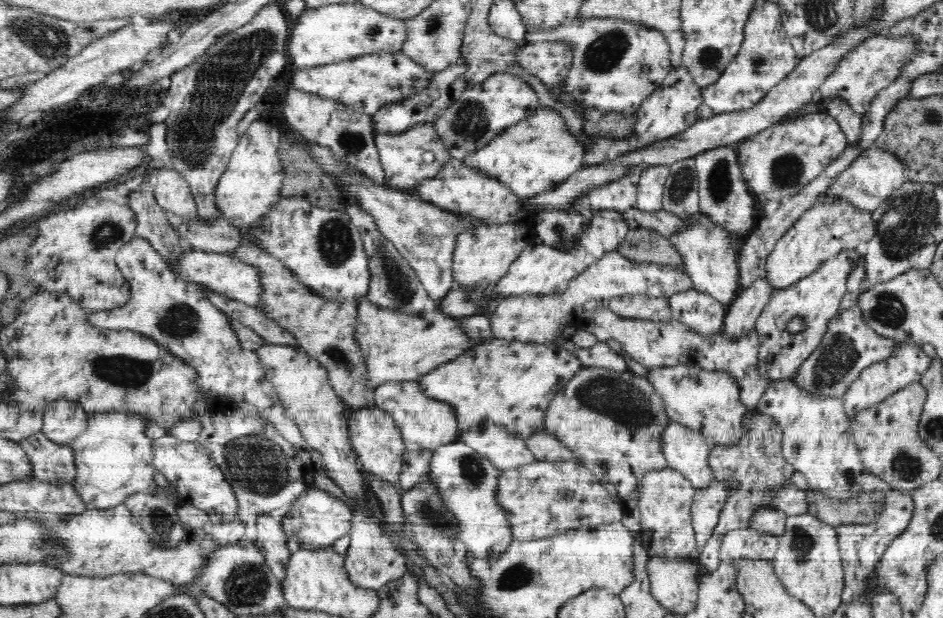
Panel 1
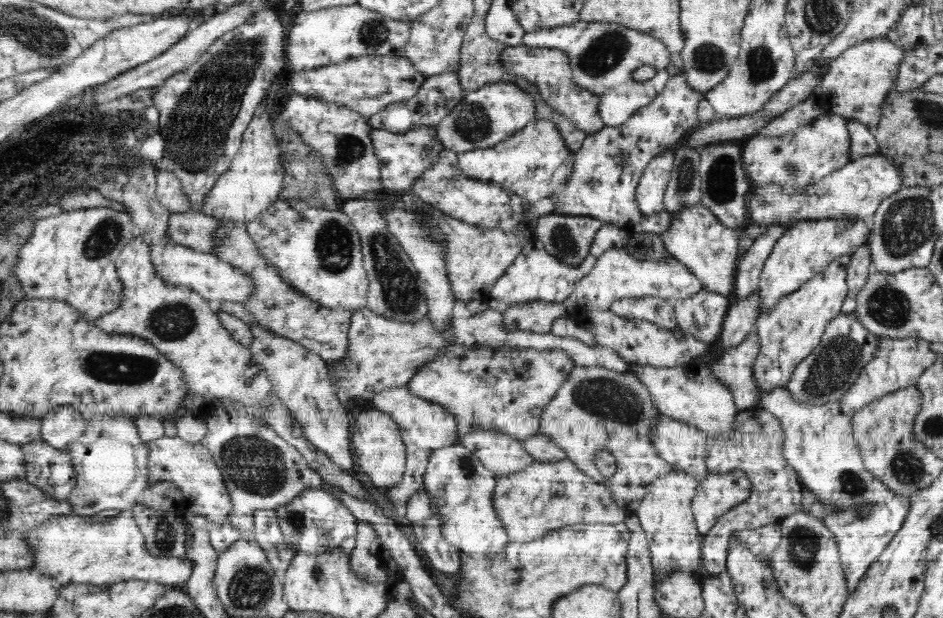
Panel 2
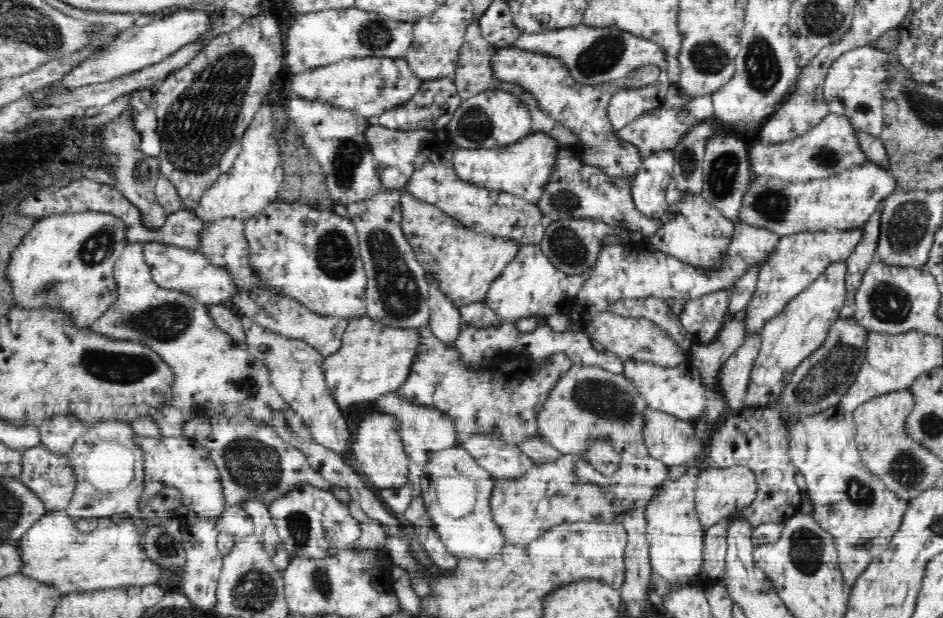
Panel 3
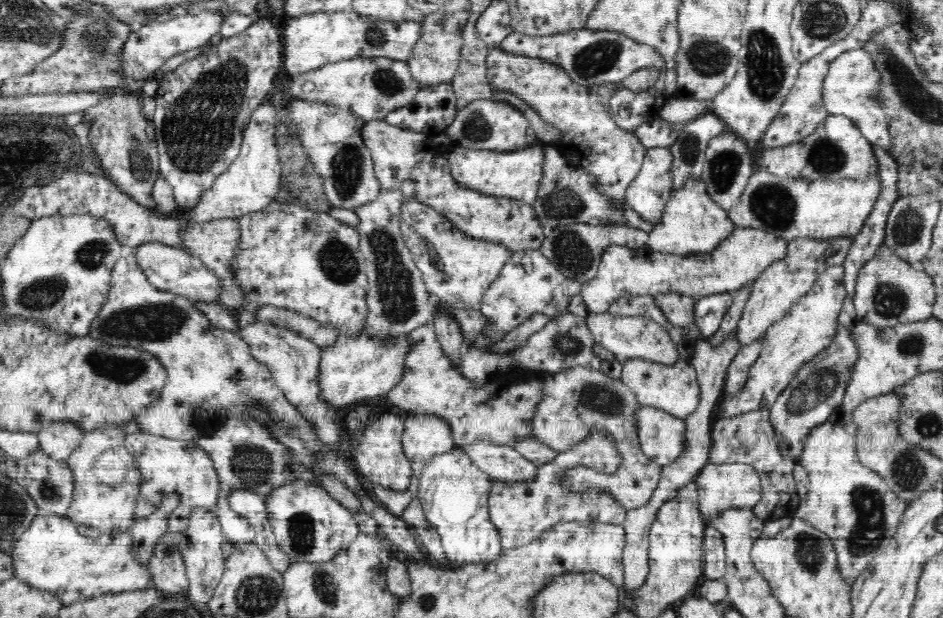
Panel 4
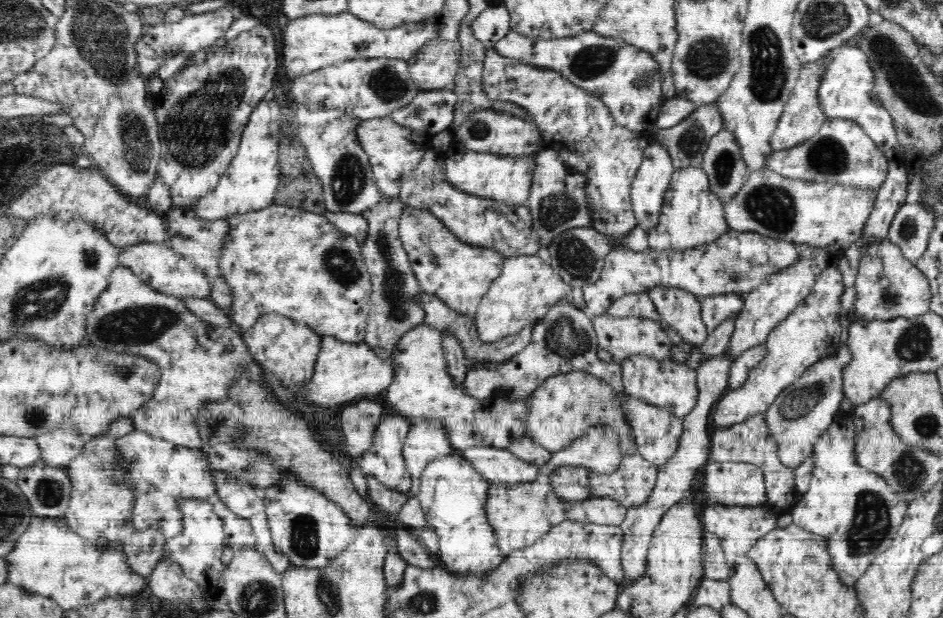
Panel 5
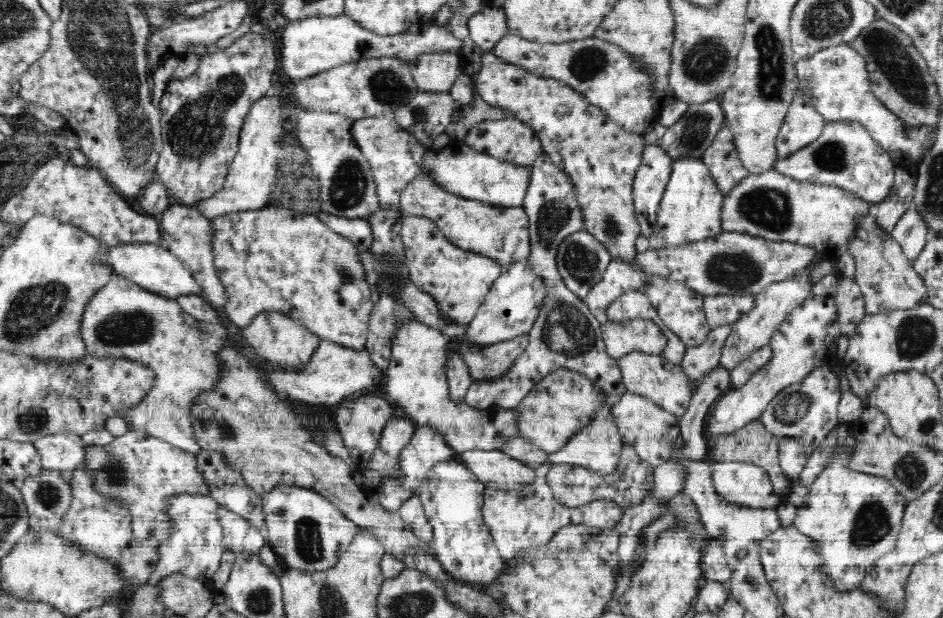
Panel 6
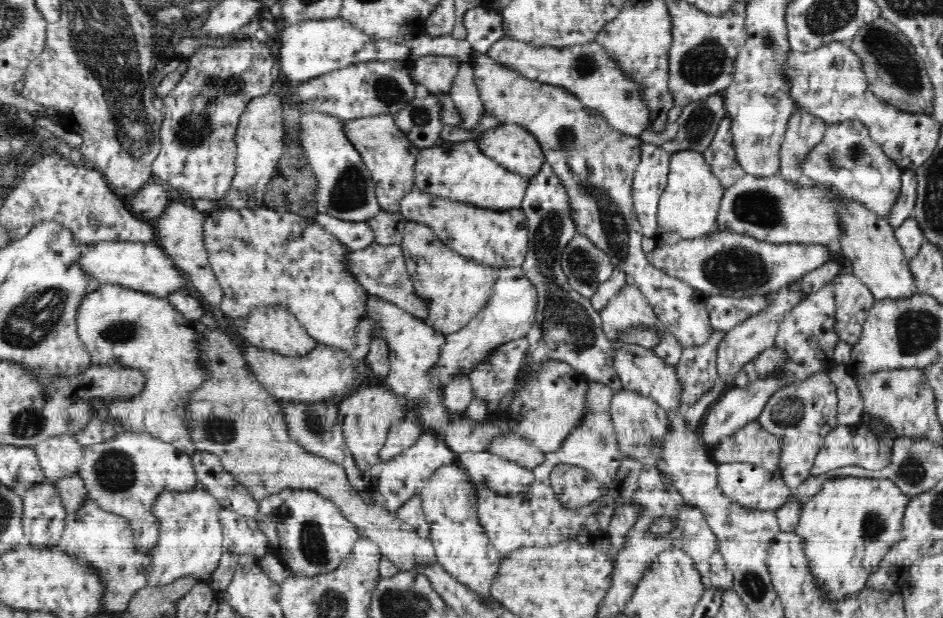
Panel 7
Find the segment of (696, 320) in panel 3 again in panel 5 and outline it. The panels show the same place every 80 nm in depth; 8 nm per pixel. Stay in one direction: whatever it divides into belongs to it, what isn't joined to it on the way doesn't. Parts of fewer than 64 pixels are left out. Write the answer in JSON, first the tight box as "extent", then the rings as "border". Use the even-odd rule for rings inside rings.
{"extent":[701,294,744,333],"border":[[[734,294],[701,298],[701,317],[708,332],[711,333],[728,317],[736,318],[744,310],[744,299],[740,299],[740,296]]]}

